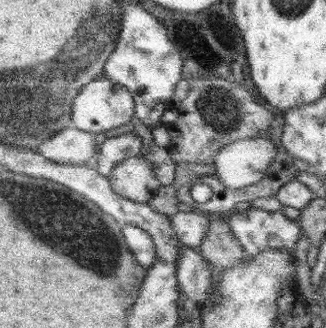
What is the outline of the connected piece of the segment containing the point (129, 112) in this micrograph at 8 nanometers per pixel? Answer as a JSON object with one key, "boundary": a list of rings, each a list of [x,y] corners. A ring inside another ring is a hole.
{"boundary":[[[104,75],[81,89],[73,103],[72,113],[72,119],[79,130],[99,134],[128,124],[136,113],[136,99],[128,88]]]}

